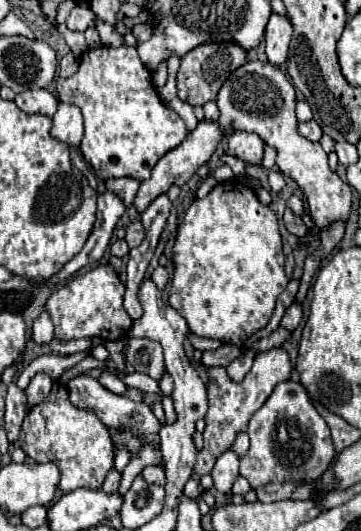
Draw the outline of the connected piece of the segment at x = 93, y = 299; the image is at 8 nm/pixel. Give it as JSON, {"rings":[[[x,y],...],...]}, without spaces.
{"rings":[[[98,265],[96,269],[70,279],[64,287],[52,293],[46,303],[46,313],[54,323],[54,339],[72,341],[80,337],[100,337],[102,341],[114,341],[128,335],[132,327],[130,315],[124,311],[124,285],[118,279],[112,265]]]}

